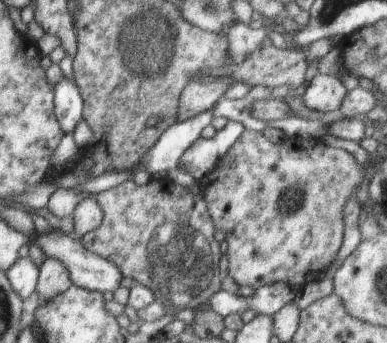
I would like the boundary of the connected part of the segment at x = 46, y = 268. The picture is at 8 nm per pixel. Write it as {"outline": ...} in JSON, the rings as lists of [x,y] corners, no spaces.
{"outline":[[[45,259],[40,268],[39,279],[35,292],[39,295],[39,303],[51,301],[53,297],[65,293],[72,287],[72,276],[59,259]]]}

